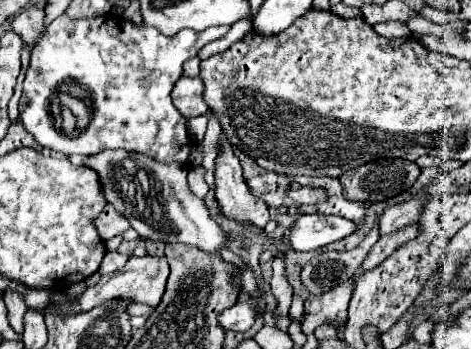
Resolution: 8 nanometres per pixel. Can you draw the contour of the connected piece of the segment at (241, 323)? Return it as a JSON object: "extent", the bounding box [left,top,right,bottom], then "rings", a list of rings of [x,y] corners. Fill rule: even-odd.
{"extent":[220,302,256,332],"rings":[[[236,302],[232,308],[224,310],[224,314],[220,314],[220,324],[224,326],[224,330],[232,330],[232,332],[246,332],[256,320],[256,310],[250,302]]]}

